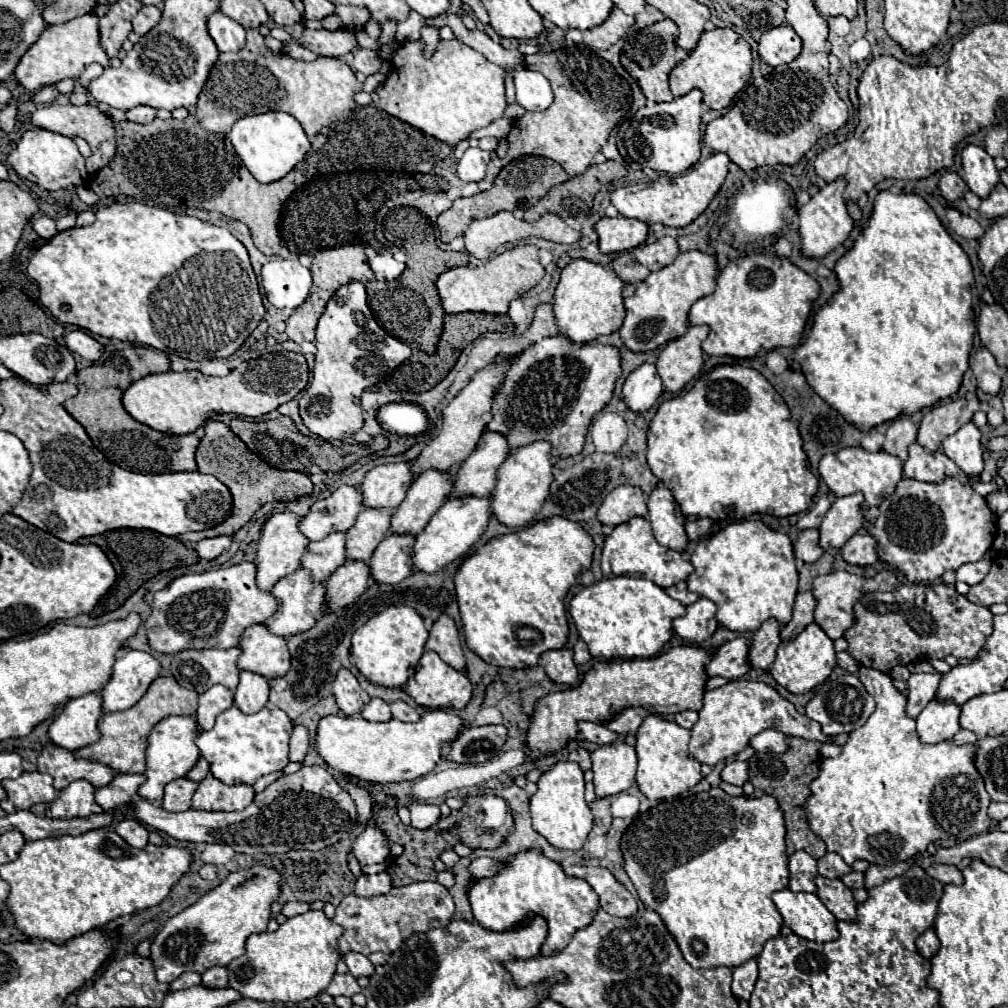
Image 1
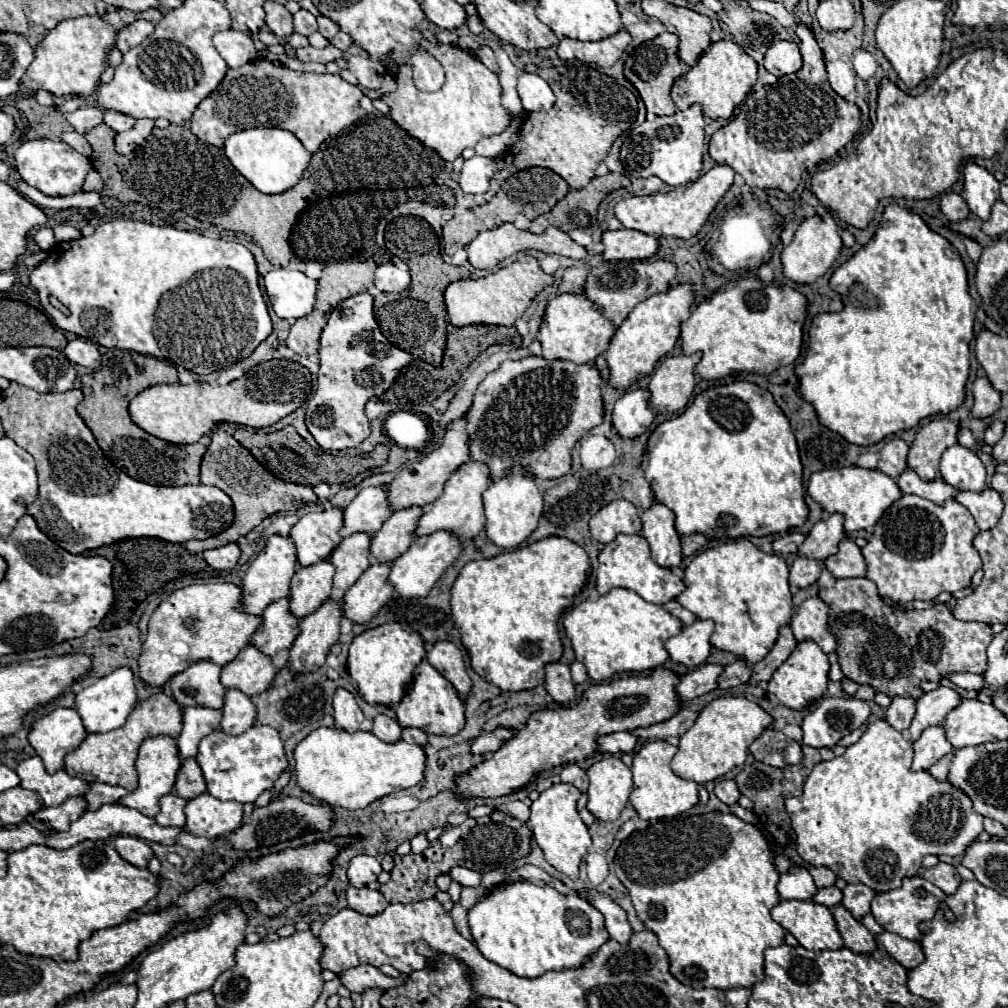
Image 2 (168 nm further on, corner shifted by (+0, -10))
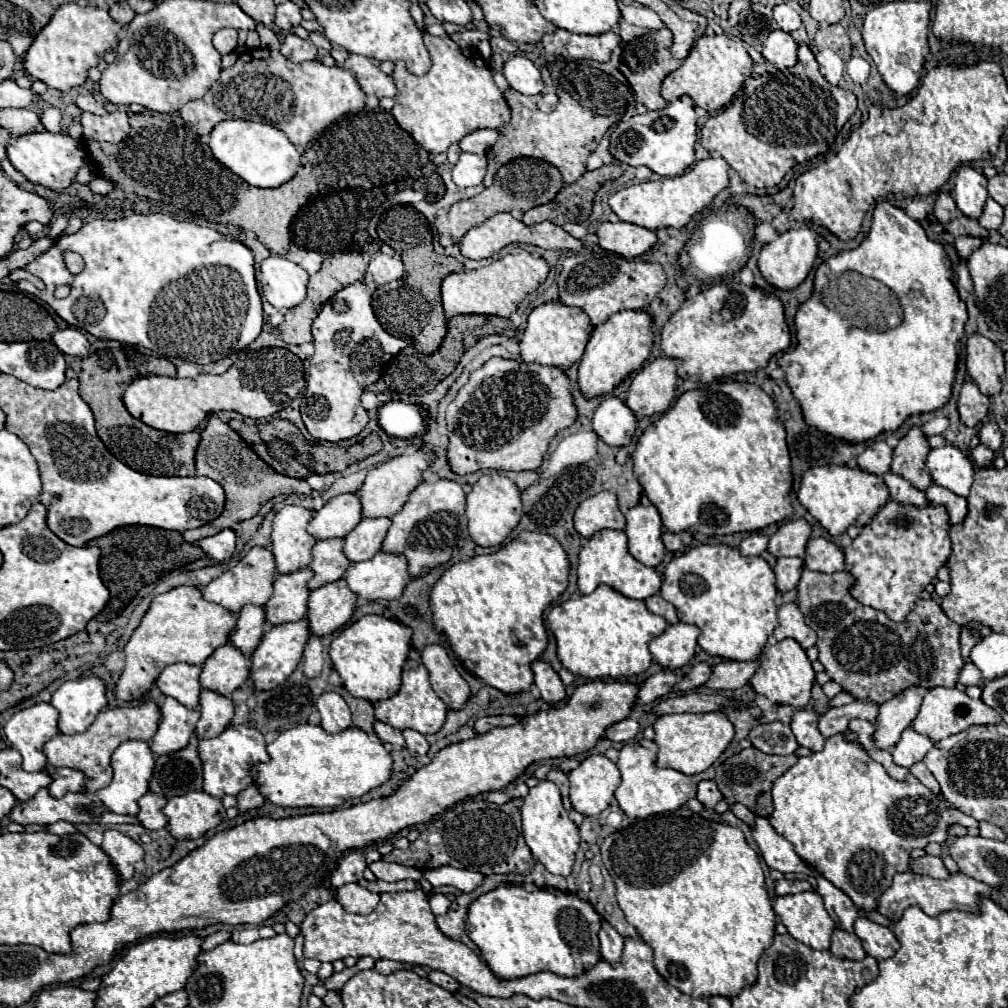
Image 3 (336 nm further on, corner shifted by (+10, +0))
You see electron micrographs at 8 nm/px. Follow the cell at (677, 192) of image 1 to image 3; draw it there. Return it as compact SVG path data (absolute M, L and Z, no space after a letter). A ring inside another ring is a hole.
M709 157L705 161L695 163L683 175L677 177L663 177L659 181L645 181L639 185L625 187L617 191L609 199L609 207L619 215L621 221L635 223L639 227L657 231L663 227L685 227L689 219L703 211L717 193L721 193L729 185L729 165L721 157Z

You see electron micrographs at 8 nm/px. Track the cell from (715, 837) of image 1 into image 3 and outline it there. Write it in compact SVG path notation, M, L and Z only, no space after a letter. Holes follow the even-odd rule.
M655 815L607 835L601 855L615 881L625 919L651 945L655 969L669 985L691 997L723 995L733 999L757 981L757 961L773 941L777 915L765 891L759 855L747 845L741 829L707 821L701 815L681 821L673 815Z

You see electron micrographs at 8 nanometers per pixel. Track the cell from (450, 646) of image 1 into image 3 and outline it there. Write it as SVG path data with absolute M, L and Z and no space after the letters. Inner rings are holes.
M427 645L421 653L423 665L429 671L429 681L433 691L445 701L445 705L453 711L463 709L469 699L469 685L455 669L447 651L441 645Z

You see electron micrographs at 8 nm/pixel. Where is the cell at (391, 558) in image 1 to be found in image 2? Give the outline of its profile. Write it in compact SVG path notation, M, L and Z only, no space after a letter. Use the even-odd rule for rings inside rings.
M373 563L357 583L345 593L345 617L355 623L371 621L381 605L393 597L395 589L389 583L391 563Z

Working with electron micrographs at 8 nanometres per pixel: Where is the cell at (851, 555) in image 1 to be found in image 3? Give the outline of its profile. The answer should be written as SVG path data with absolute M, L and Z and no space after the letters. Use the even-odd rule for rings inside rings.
M823 537L809 539L807 553L805 553L805 567L821 573L845 571L845 557L841 549L829 539L823 539Z

